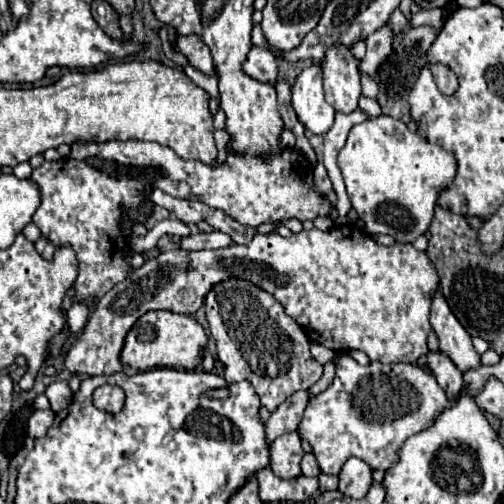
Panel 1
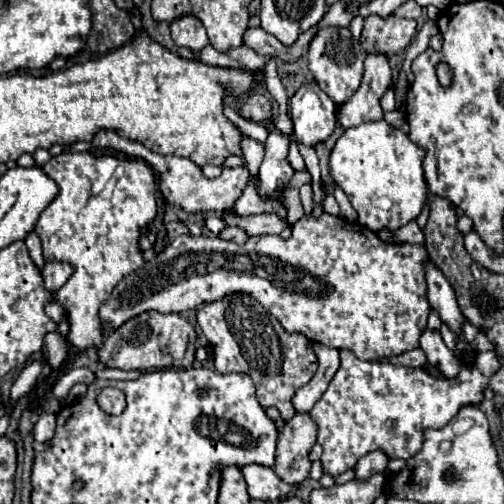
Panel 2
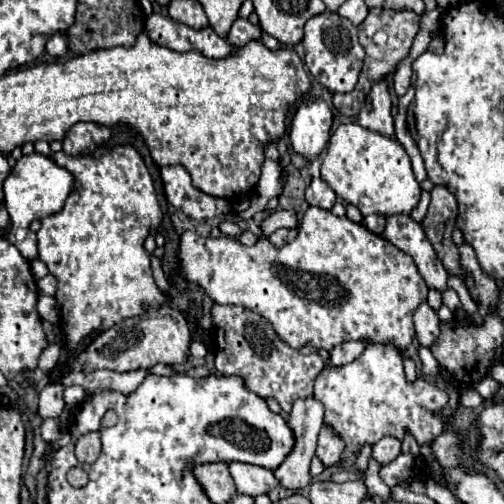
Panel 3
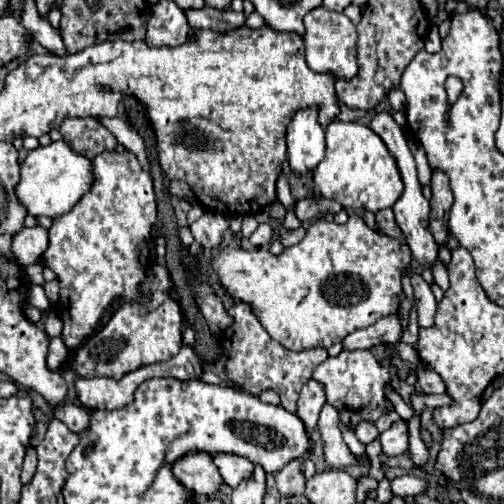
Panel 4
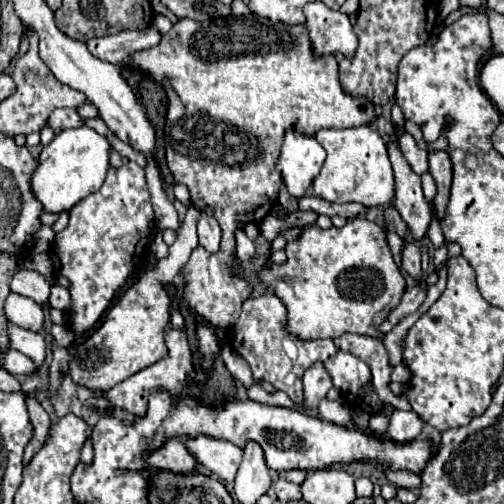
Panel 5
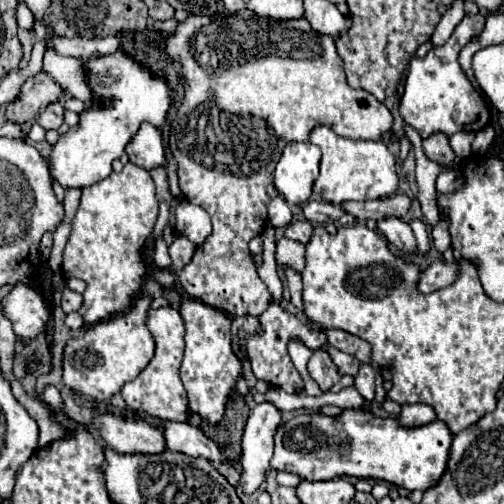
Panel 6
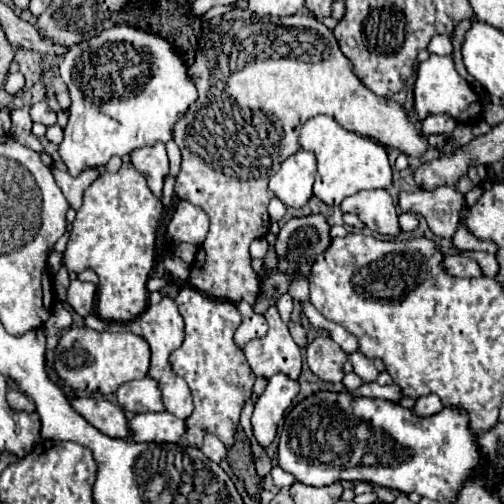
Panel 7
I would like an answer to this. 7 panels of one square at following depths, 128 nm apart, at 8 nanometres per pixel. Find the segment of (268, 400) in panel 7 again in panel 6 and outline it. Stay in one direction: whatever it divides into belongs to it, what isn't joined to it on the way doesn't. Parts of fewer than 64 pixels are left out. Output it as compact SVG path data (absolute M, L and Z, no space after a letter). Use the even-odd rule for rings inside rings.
M260 402L250 410L242 438L242 488L246 494L258 490L274 454L274 434L282 412L272 402Z

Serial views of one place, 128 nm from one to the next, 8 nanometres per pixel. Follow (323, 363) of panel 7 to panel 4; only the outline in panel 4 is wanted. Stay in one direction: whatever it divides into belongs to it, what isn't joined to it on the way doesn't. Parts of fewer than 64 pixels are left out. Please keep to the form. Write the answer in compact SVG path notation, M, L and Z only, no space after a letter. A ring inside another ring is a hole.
M308 380L300 392L300 400L298 400L298 416L302 418L302 422L306 424L308 432L314 430L316 422L318 422L318 414L322 410L326 402L324 396L324 384L320 384L318 380Z

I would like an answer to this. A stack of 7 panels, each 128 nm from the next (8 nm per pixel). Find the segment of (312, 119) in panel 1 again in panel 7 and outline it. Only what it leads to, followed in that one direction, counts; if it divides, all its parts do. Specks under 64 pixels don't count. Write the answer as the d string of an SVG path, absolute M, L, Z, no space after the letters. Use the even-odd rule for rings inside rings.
M298 150L284 160L280 170L270 178L270 190L290 208L302 208L312 198L312 184L316 176L316 156Z

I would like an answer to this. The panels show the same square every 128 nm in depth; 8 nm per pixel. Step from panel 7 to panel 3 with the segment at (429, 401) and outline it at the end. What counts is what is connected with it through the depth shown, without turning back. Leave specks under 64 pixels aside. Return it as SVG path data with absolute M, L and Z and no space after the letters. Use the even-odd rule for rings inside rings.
M384 436L384 438L380 438L380 440L374 444L372 458L374 458L380 466L386 466L386 464L390 464L400 452L402 452L402 442L396 440L394 436Z

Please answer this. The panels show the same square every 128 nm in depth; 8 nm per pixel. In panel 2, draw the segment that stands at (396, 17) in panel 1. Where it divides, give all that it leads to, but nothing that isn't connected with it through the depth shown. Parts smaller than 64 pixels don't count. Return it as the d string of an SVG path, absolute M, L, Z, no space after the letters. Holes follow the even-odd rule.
M394 14L388 18L370 16L364 24L364 34L360 42L366 54L402 54L416 36L416 20L396 18Z

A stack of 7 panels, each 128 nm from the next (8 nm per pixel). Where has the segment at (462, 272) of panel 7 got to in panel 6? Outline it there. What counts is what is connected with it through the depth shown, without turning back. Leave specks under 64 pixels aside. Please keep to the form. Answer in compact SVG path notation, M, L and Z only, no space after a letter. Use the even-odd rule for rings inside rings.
M446 260L432 262L430 268L422 272L418 288L420 288L422 294L446 288L446 286L450 286L456 280L458 274L460 274L460 266L458 266L456 260L454 262L446 262Z

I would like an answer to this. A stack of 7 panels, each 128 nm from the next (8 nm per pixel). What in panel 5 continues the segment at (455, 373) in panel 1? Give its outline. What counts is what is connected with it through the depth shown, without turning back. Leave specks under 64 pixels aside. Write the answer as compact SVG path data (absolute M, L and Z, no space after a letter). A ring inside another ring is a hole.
M404 240L404 250L402 250L402 268L418 278L418 282L422 282L422 270L420 270L420 248L416 246L416 242L408 242Z

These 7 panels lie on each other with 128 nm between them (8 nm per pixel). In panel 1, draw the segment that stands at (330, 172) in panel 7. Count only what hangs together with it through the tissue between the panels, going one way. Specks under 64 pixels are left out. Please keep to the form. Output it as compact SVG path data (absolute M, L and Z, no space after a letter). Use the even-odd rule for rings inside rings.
M390 116L370 118L362 124L352 126L344 148L338 152L338 168L342 170L352 208L364 222L366 232L372 236L390 234L396 238L396 242L414 242L416 236L428 230L438 202L438 194L446 186L450 186L452 178L456 176L454 154L446 152L438 144L430 144L416 132L410 132L404 122Z

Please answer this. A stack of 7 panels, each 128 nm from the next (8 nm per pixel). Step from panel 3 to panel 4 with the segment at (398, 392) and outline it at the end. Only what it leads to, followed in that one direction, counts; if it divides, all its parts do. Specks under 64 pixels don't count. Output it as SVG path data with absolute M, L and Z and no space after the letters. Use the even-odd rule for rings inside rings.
M342 350L338 356L330 356L314 370L314 378L326 386L326 398L334 408L338 408L340 422L352 430L358 422L376 422L382 414L392 410L390 400L384 396L384 384L392 382L392 366L378 364L370 350Z

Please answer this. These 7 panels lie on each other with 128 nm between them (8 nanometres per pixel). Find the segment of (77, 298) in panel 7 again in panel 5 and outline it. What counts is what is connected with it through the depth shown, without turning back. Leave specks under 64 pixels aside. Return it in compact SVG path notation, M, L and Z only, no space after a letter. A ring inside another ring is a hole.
M58 284L52 286L52 294L50 294L50 306L52 308L60 308L60 310L68 310L70 308L70 292Z

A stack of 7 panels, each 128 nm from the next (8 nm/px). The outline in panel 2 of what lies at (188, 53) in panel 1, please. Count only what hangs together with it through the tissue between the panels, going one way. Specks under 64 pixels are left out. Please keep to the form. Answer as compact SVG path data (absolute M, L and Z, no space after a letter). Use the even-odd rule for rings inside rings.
M178 16L170 22L170 32L178 46L186 46L194 52L202 50L208 44L206 28L200 24L200 20L196 20L196 16Z

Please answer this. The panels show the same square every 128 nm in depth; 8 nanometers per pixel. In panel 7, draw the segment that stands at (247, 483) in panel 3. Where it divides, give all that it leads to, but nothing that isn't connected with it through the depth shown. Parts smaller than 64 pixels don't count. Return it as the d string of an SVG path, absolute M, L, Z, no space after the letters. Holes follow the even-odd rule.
M146 412L130 418L130 440L134 442L180 442L184 420L170 412Z

